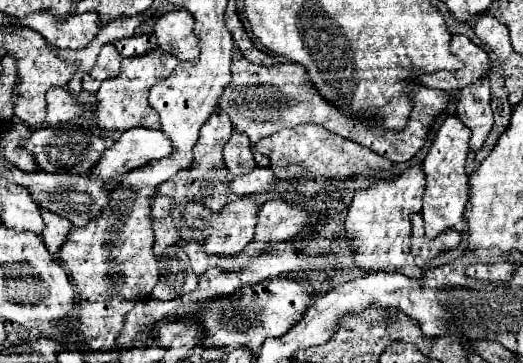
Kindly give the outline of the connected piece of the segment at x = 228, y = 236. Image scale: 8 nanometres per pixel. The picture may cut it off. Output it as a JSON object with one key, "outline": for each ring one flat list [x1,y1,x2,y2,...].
{"outline":[[243,196,235,202,231,202,225,208,225,214,211,214,207,210,207,218,205,220,217,220,217,224,211,228,209,226,209,234,207,234,207,242,205,242,205,250,209,254,239,254,243,252,243,248,253,240,255,234,255,224,257,224,257,204,253,200,253,196]]}

